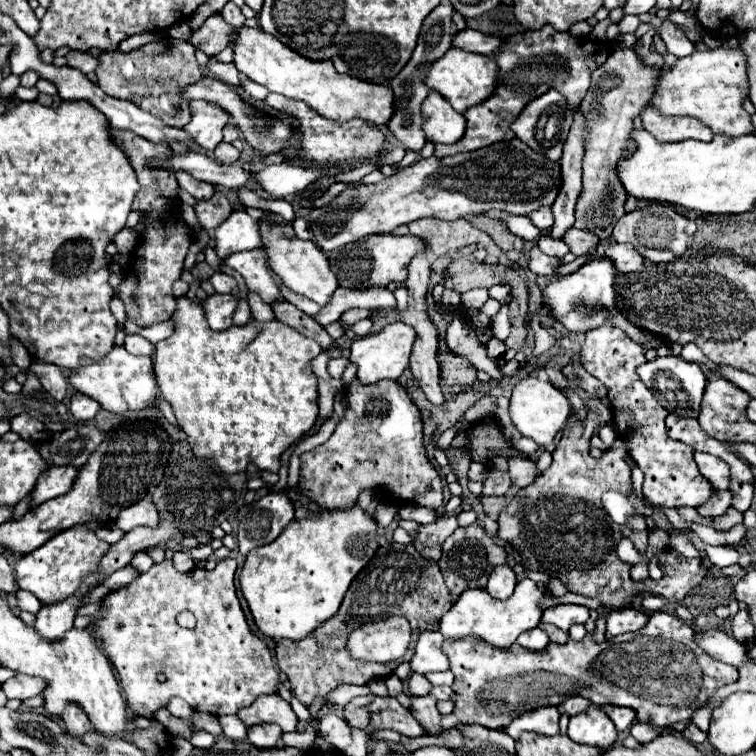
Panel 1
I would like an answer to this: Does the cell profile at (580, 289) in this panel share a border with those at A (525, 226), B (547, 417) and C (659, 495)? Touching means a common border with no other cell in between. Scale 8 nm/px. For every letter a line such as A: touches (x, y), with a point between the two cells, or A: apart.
A: apart
B: apart
C: touches (619, 327)

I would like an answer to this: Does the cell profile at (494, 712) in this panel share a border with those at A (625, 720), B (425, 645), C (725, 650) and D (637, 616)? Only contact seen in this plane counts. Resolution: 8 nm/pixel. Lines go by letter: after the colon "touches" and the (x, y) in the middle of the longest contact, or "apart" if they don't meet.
A: touches (621, 706)
B: touches (445, 654)
C: touches (711, 654)
D: touches (630, 631)

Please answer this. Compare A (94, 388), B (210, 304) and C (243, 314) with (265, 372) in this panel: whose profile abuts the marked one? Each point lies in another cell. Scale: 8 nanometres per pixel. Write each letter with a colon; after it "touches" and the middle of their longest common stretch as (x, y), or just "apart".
A: touches (155, 376)
B: touches (208, 323)
C: touches (243, 324)

